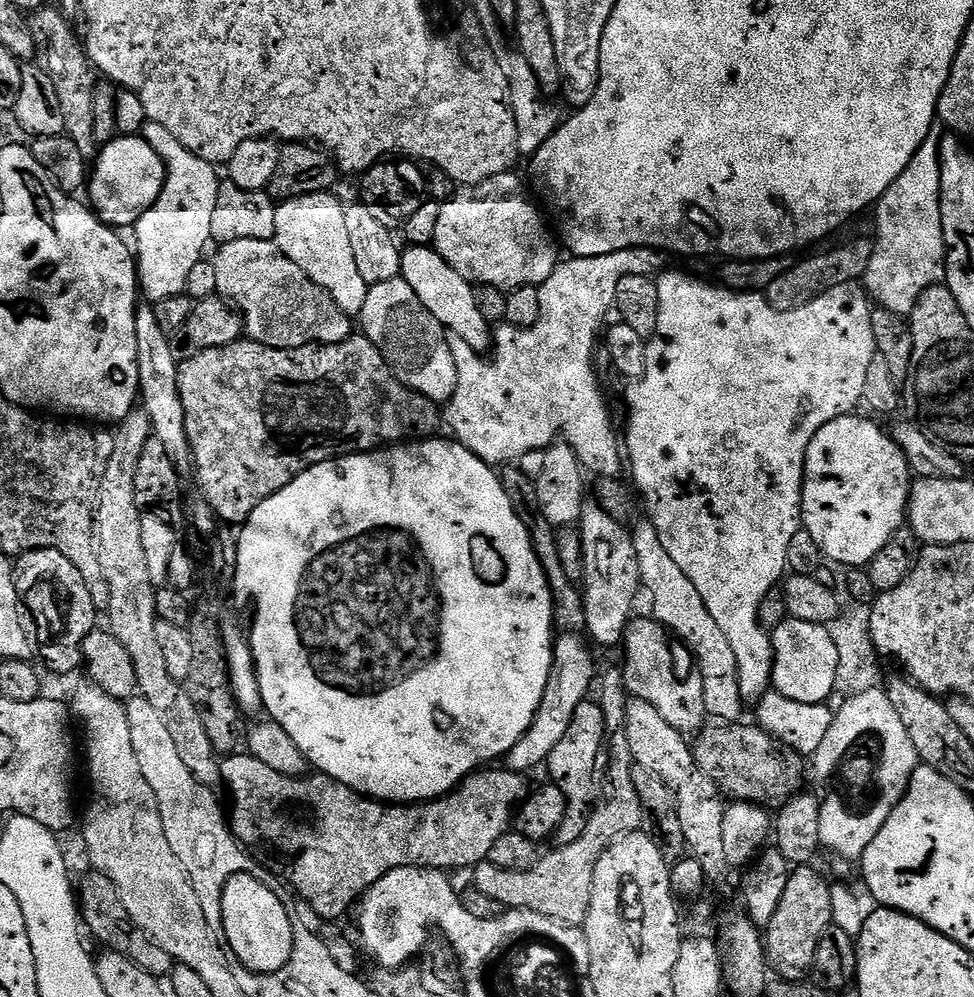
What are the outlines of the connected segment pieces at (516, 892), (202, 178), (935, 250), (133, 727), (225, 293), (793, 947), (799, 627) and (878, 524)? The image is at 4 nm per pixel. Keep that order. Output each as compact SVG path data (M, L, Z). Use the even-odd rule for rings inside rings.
M623 667L603 669L598 680L598 703L602 706L602 714L606 714L606 760L612 773L608 776L608 797L601 799L593 807L592 817L578 842L570 842L570 846L553 847L553 852L545 851L540 861L530 870L515 872L502 870L490 863L476 865L475 891L486 894L494 902L505 908L521 908L534 914L542 914L546 918L554 918L563 924L583 925L586 914L590 910L590 894L594 890L594 866L600 855L620 836L630 832L641 831L644 824L644 811L631 779L625 774L631 773L634 761L630 754L630 742L626 742L624 727L626 726L626 706L629 702L628 687L624 681Z
M145 123L142 135L163 158L164 169L168 171L162 194L134 225L138 286L143 295L145 292L149 296L149 301L155 302L181 295L186 278L190 278L190 270L194 270L196 263L205 255L204 247L212 240L210 221L214 219L214 206L218 202L222 180L216 177L217 169L213 165L186 150L186 146L166 130L166 126Z
M934 126L930 130L930 134L926 138L926 142L922 142L922 146L918 146L918 154L914 154L914 158L910 158L910 166L906 166L906 170L902 170L902 174L898 174L898 178L886 190L886 194L882 194L878 203L875 205L876 212L876 236L874 235L874 243L872 245L872 257L866 266L862 277L863 287L866 289L869 297L879 307L896 312L899 316L907 317L914 310L914 306L918 302L918 298L927 288L934 284L941 283L946 276L946 253L944 250L944 231L942 230L942 210L940 209L940 141L942 132L939 127Z
M136 694L127 701L130 718L130 739L134 746L134 754L138 757L138 766L150 782L150 790L158 798L158 810L162 814L162 830L166 830L166 842L170 842L170 850L178 854L182 866L192 879L194 890L202 902L202 910L206 914L206 922L214 926L214 930L223 933L222 894L224 884L230 875L228 856L220 852L223 844L233 843L234 837L226 823L226 812L220 809L216 796L209 785L198 782L194 774L182 762L177 748L172 741L170 730L162 723L158 710L146 702L146 698Z
M242 238L229 244L221 244L215 250L217 252L212 265L214 270L218 270L216 291L243 316L244 336L247 339L267 348L297 348L307 344L337 344L353 335L353 317L344 312L342 306L334 302L334 298L330 298L325 288L315 284L306 270L298 266L298 262L292 262L276 245L275 239Z
M796 866L789 871L782 902L774 910L764 937L764 951L768 954L771 971L781 980L803 981L814 966L814 950L818 950L818 938L832 924L830 894L832 884L824 881L812 866Z
M787 619L783 620L780 625L774 629L771 629L770 632L772 638L772 653L774 654L774 666L772 667L772 688L775 691L780 692L782 695L785 695L786 698L792 698L795 702L804 702L804 703L825 703L829 698L828 695L833 695L836 692L835 688L835 678L837 677L837 667L838 667L838 649L834 646L834 641L830 634L828 633L827 627L822 624L815 624L814 622L802 622L801 620Z
M861 414L839 416L814 438L808 447L806 462L804 463L804 493L802 494L802 528L818 542L820 551L833 565L844 564L848 568L867 566L894 538L894 534L905 527L908 515L908 495L912 492L914 473L908 465L906 454L893 442L891 435L884 432L872 420L867 420Z

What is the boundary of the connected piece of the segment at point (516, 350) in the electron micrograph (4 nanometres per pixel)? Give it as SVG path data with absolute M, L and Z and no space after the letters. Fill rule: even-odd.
M623 248L614 254L602 254L594 258L572 256L557 263L554 274L539 285L542 298L542 314L538 325L540 332L540 356L520 340L521 333L508 326L497 327L494 332L494 353L496 356L475 352L462 343L455 345L458 366L458 386L442 412L442 420L449 428L456 443L466 446L482 462L493 466L504 466L516 462L527 452L539 453L550 444L557 443L561 432L563 439L576 451L581 465L589 473L600 472L601 477L616 478L621 475L622 440L612 429L612 416L604 396L592 383L596 376L592 373L592 355L596 352L596 335L600 323L613 311L616 302L618 282L630 274L652 276L665 267L665 257L655 248Z

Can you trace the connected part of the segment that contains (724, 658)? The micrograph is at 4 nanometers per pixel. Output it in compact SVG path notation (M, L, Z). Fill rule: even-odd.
M647 518L641 520L640 525L637 523L631 529L631 534L634 550L638 554L640 583L646 596L648 592L649 598L652 599L651 615L658 623L663 624L677 641L680 639L692 651L692 656L696 659L695 667L702 674L702 686L704 687L706 710L709 717L715 718L717 716L715 719L720 722L739 721L743 717L740 715L743 714L744 708L746 708L746 702L742 698L740 687L738 686L738 662L734 662L734 650L730 647L726 634L722 634L721 628L718 627L718 622L714 622L714 617L710 615L710 610L706 610L706 602L702 602L702 594L698 594L698 589L695 588L694 582L690 582L690 578L686 578L686 574L682 574L682 570L675 564L674 558L670 558L666 546L662 546L662 538L658 538L658 530L654 530L651 520Z

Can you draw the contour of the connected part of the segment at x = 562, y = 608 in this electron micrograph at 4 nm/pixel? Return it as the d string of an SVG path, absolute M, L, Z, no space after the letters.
M508 466L499 473L502 486L506 490L506 498L516 507L517 514L522 518L526 530L532 539L532 545L536 551L540 565L542 566L548 585L552 591L552 618L555 627L564 634L581 633L585 627L586 614L584 613L584 594L578 587L577 581L571 580L558 559L558 542L556 541L556 528L547 520L540 509L538 494L536 493L536 481L531 475L527 476L520 466Z

